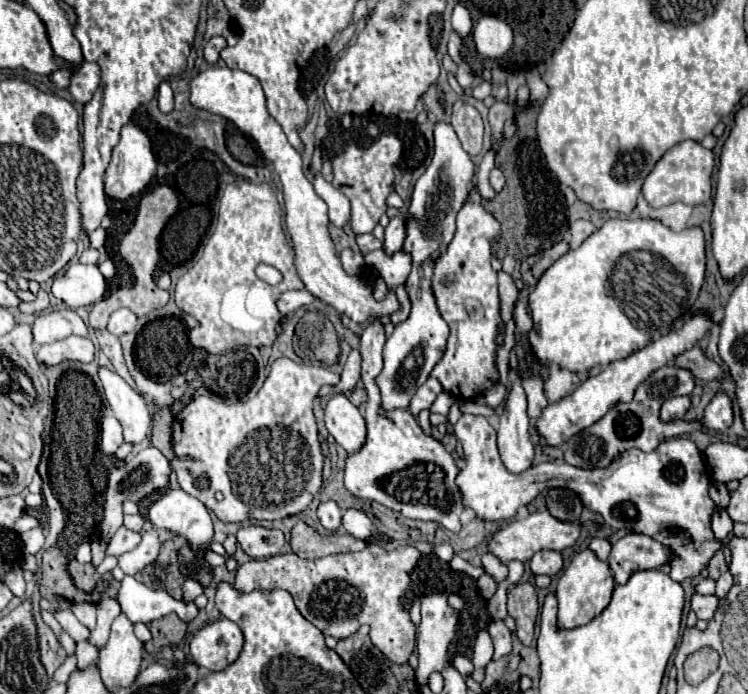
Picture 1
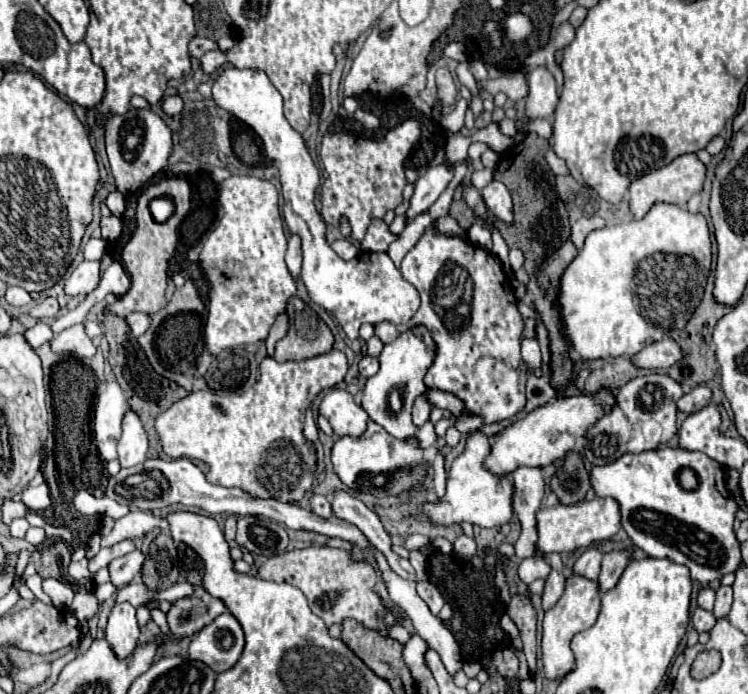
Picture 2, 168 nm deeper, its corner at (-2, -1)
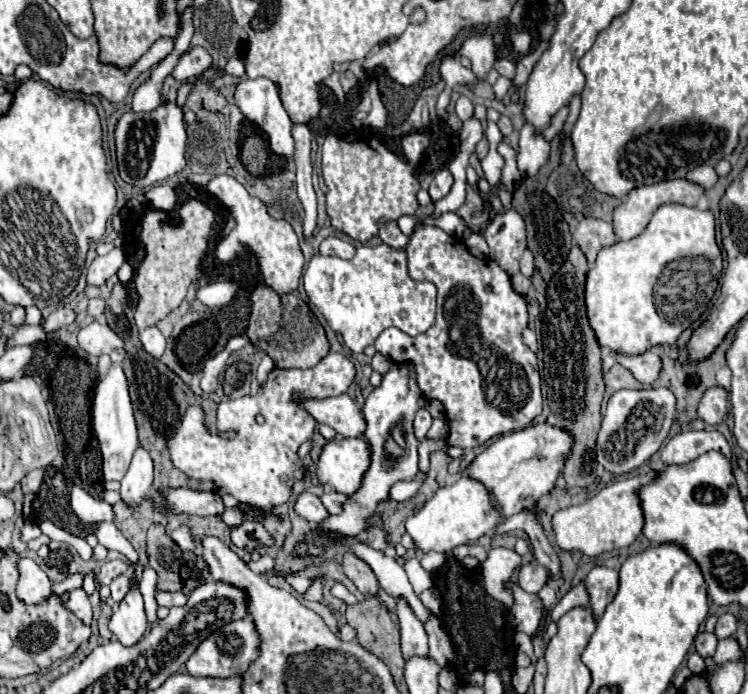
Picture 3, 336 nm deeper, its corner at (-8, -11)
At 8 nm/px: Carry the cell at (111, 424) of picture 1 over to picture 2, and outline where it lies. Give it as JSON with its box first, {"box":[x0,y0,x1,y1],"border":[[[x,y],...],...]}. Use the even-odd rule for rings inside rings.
{"box":[92,381,128,461],"border":[[[110,381],[100,387],[98,401],[94,405],[92,419],[93,433],[98,445],[98,453],[104,461],[118,457],[116,445],[122,435],[122,415],[128,411],[128,403],[122,395],[122,389],[116,381]]]}

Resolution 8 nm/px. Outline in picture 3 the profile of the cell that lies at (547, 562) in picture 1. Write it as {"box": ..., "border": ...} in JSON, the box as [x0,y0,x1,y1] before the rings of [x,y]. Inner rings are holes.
{"box":[518,561,548,593],"border":[[[534,561],[522,565],[518,571],[518,585],[528,593],[538,593],[546,585],[546,581],[548,581],[548,571]]]}

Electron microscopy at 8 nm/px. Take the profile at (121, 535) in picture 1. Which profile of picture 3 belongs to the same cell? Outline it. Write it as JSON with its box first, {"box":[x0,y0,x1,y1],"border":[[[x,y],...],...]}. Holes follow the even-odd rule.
{"box":[98,561,128,585],"border":[[[106,561],[102,567],[100,567],[100,573],[98,573],[98,583],[100,585],[110,585],[112,579],[116,579],[118,575],[122,575],[124,571],[128,569],[128,565],[124,561]]]}

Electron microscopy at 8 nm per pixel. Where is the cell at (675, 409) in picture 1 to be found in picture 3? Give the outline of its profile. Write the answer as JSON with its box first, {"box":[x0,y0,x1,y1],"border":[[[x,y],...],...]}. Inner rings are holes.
{"box":[698,387,730,425],"border":[[[710,387],[698,405],[698,417],[704,423],[718,425],[726,419],[728,405],[730,405],[728,391],[724,387]]]}

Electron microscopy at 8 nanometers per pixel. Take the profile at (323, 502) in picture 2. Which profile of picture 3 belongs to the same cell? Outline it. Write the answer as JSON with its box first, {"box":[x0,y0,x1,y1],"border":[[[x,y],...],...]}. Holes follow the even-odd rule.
{"box":[294,491,328,525],"border":[[[308,491],[300,493],[296,497],[296,503],[294,503],[294,511],[296,515],[300,515],[302,519],[306,519],[310,525],[316,525],[320,523],[324,517],[328,517],[328,511],[326,507],[320,503],[320,499]]]}

